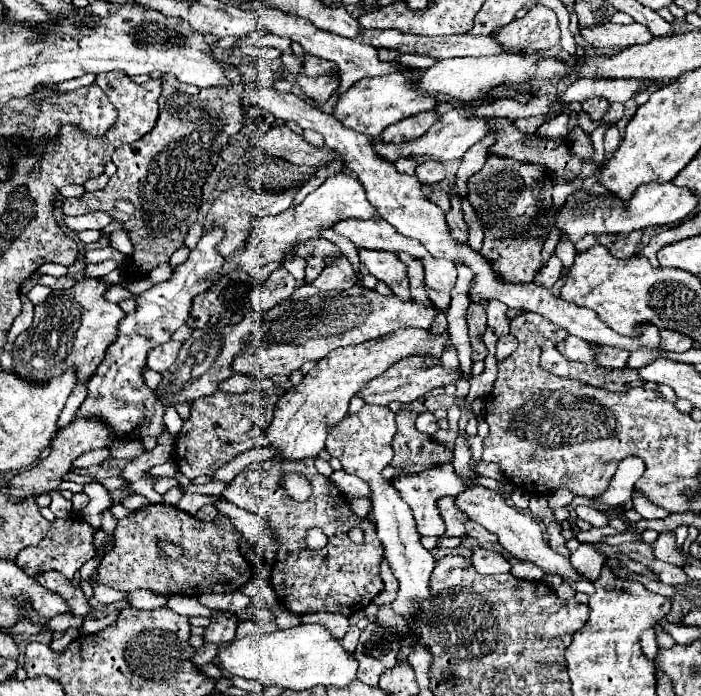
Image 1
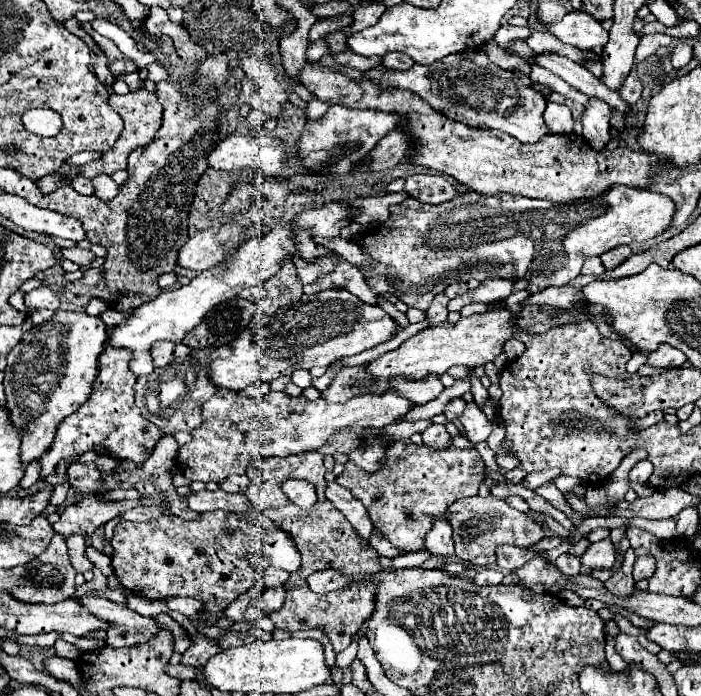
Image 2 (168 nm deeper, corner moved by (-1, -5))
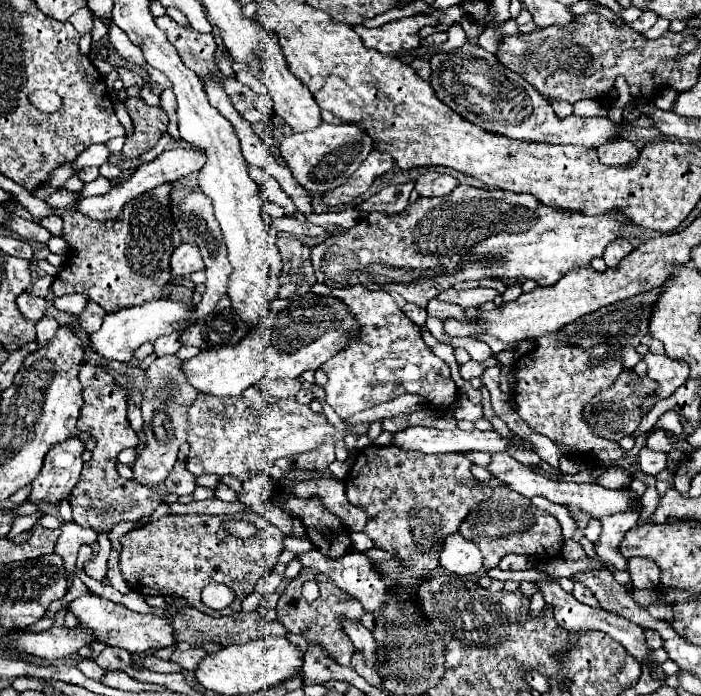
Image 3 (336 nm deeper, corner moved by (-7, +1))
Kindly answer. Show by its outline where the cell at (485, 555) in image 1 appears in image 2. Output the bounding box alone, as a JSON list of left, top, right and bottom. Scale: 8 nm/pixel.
[473,567,503,585]

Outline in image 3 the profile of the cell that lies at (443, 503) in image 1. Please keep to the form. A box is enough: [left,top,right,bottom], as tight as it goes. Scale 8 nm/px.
[459,489,563,569]

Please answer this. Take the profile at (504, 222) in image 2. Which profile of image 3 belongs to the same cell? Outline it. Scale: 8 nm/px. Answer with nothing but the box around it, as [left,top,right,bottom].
[311,185,631,307]

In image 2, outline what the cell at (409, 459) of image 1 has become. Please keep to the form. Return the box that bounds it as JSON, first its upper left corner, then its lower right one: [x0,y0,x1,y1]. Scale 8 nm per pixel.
[335,442,485,553]

